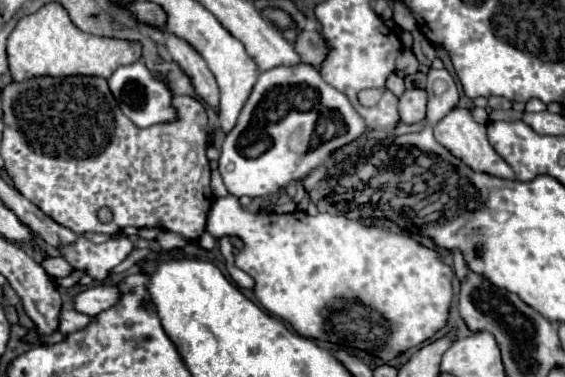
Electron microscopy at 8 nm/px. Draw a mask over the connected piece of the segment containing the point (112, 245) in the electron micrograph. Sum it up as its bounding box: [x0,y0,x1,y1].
[61,235,135,281]

